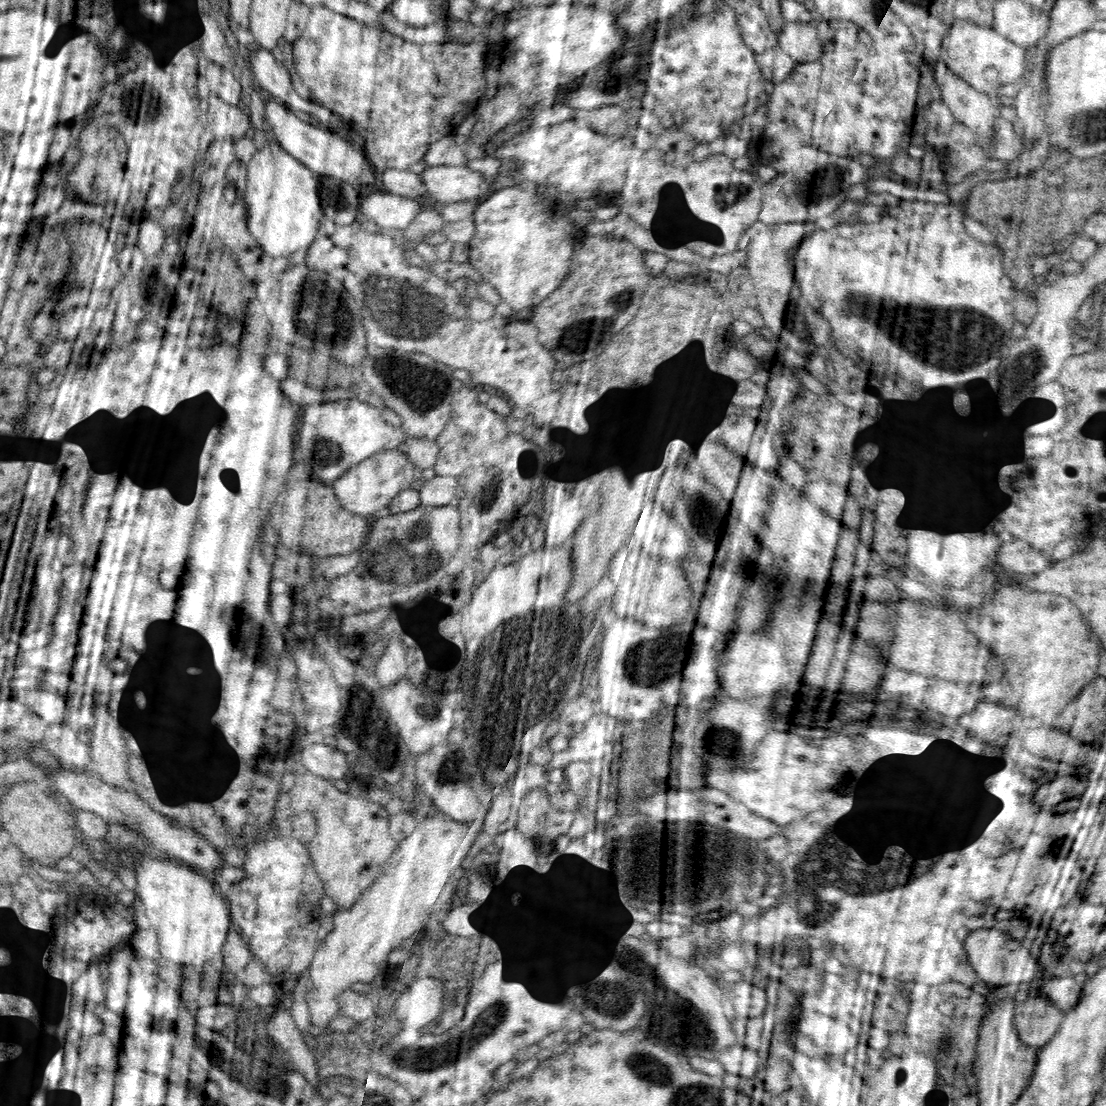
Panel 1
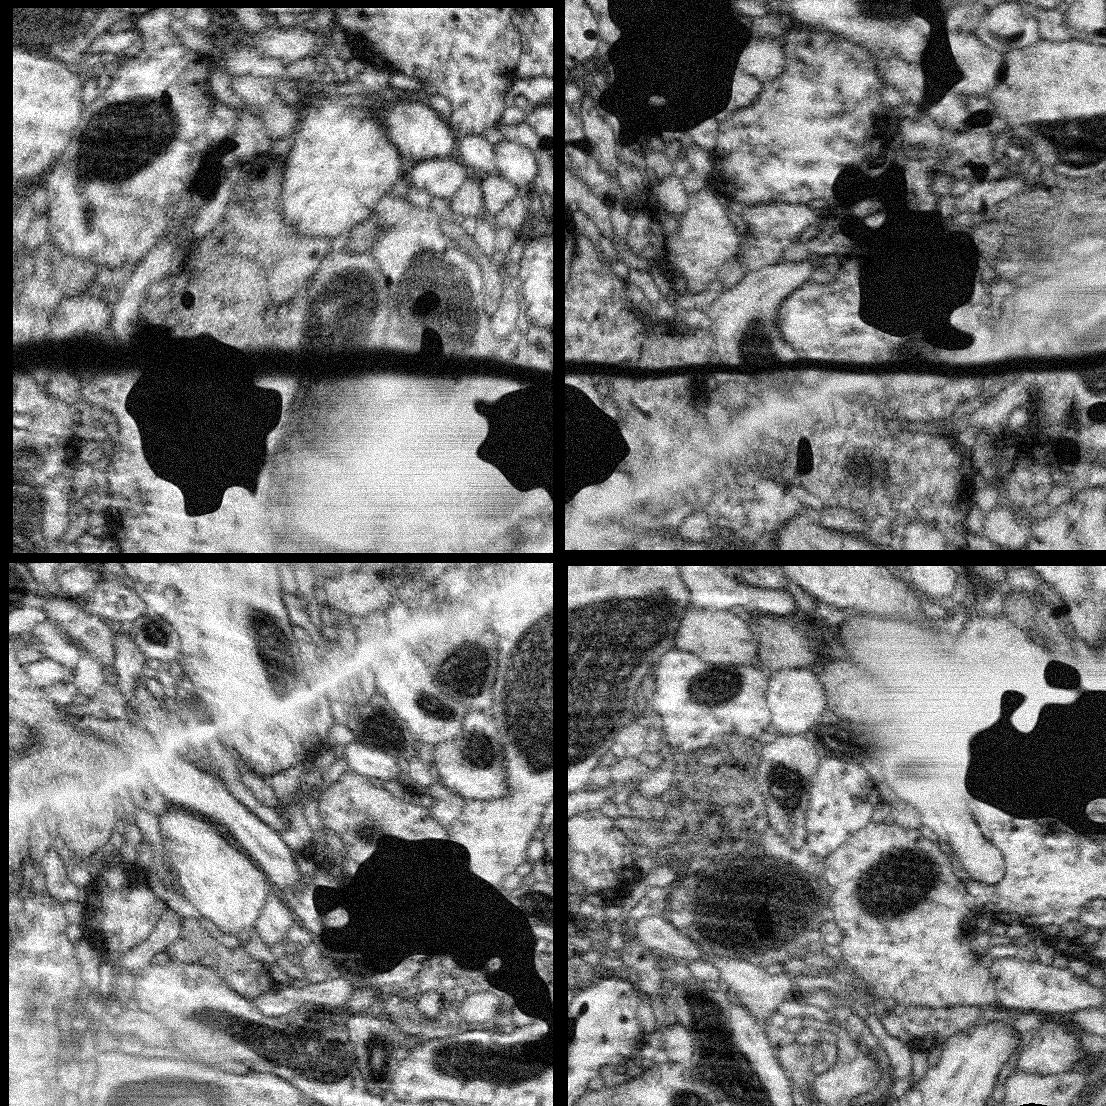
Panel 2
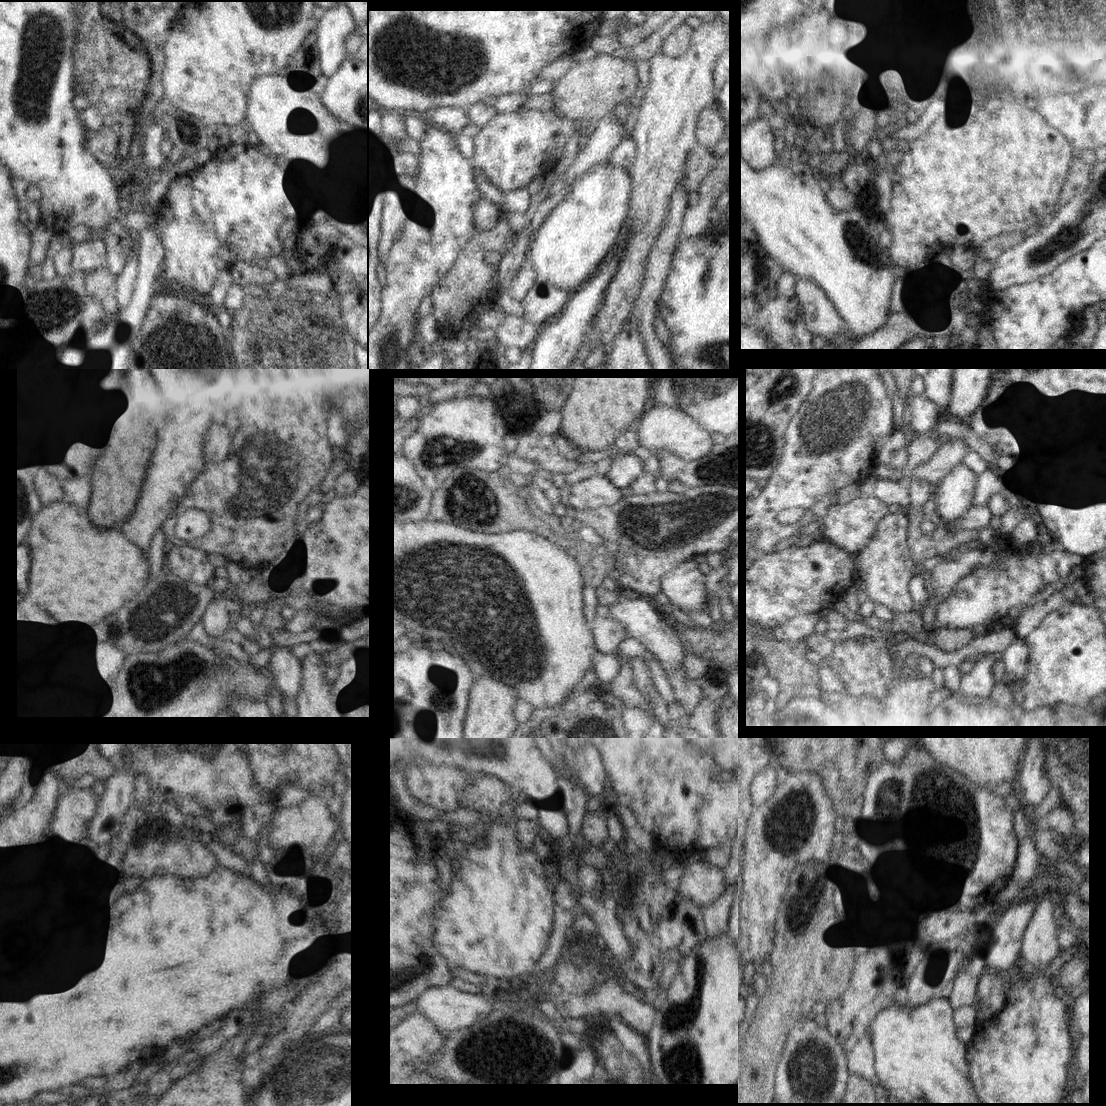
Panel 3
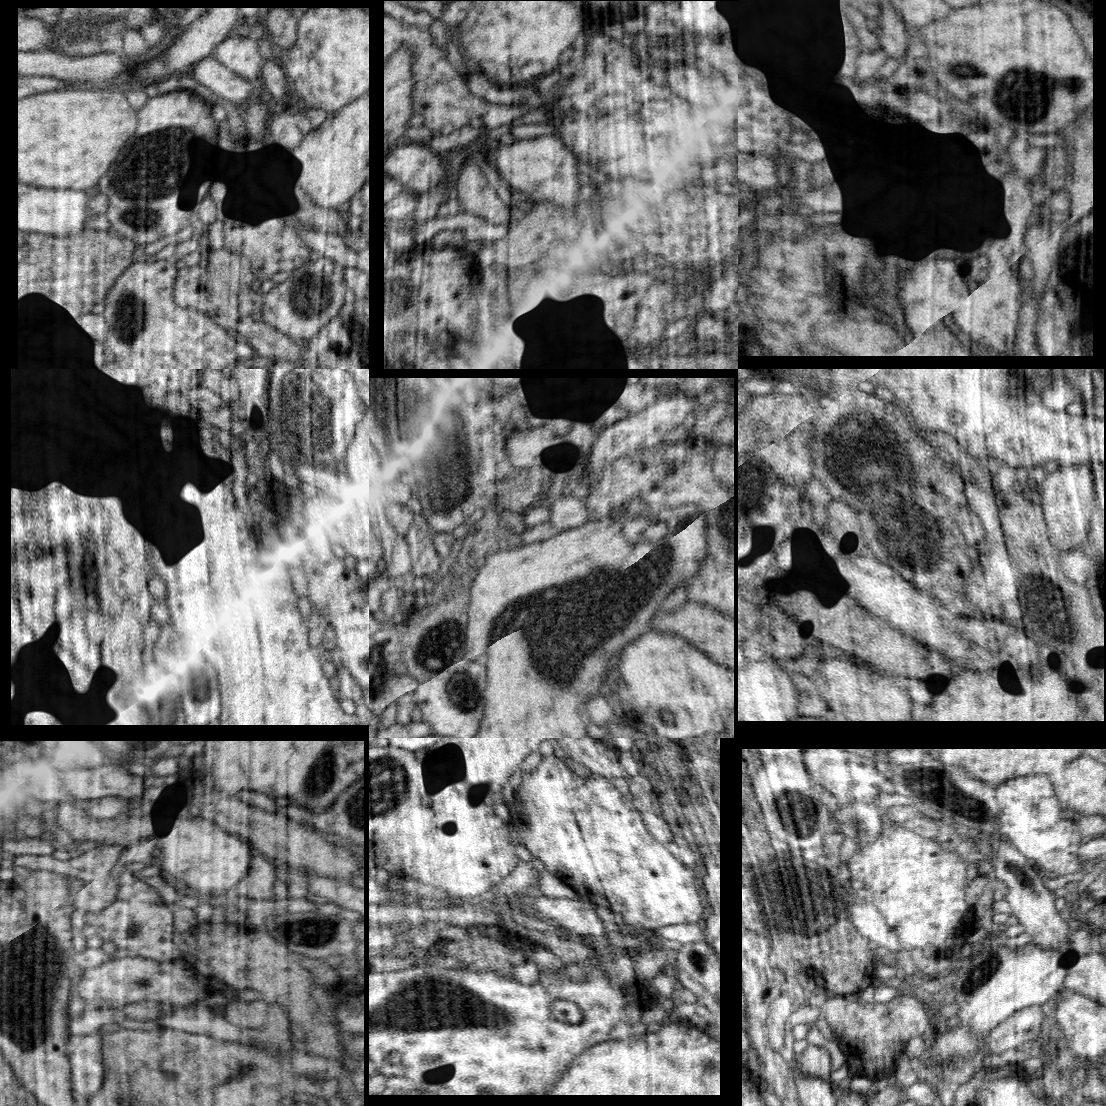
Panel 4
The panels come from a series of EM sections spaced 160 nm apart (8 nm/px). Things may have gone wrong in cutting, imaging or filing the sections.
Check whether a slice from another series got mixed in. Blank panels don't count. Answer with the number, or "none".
none

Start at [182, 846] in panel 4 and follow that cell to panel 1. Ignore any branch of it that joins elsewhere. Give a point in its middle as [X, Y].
[190, 919]

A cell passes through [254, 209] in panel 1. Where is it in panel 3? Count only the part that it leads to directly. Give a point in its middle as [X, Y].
[917, 1053]

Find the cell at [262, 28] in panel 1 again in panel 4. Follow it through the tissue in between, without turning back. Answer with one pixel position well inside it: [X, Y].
[243, 55]

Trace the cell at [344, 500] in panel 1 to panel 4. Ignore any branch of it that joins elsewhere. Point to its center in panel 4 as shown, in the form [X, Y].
[366, 466]

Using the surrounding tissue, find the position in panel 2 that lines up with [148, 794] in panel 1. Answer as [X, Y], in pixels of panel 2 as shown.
[189, 759]

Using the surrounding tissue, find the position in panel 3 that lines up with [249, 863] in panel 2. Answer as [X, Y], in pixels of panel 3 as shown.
[575, 282]

